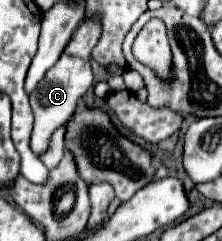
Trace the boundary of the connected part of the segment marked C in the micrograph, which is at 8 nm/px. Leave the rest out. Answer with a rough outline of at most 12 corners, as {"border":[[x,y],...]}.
{"border":[[100,18],[84,20],[30,96],[32,150],[72,118],[92,86]]}

